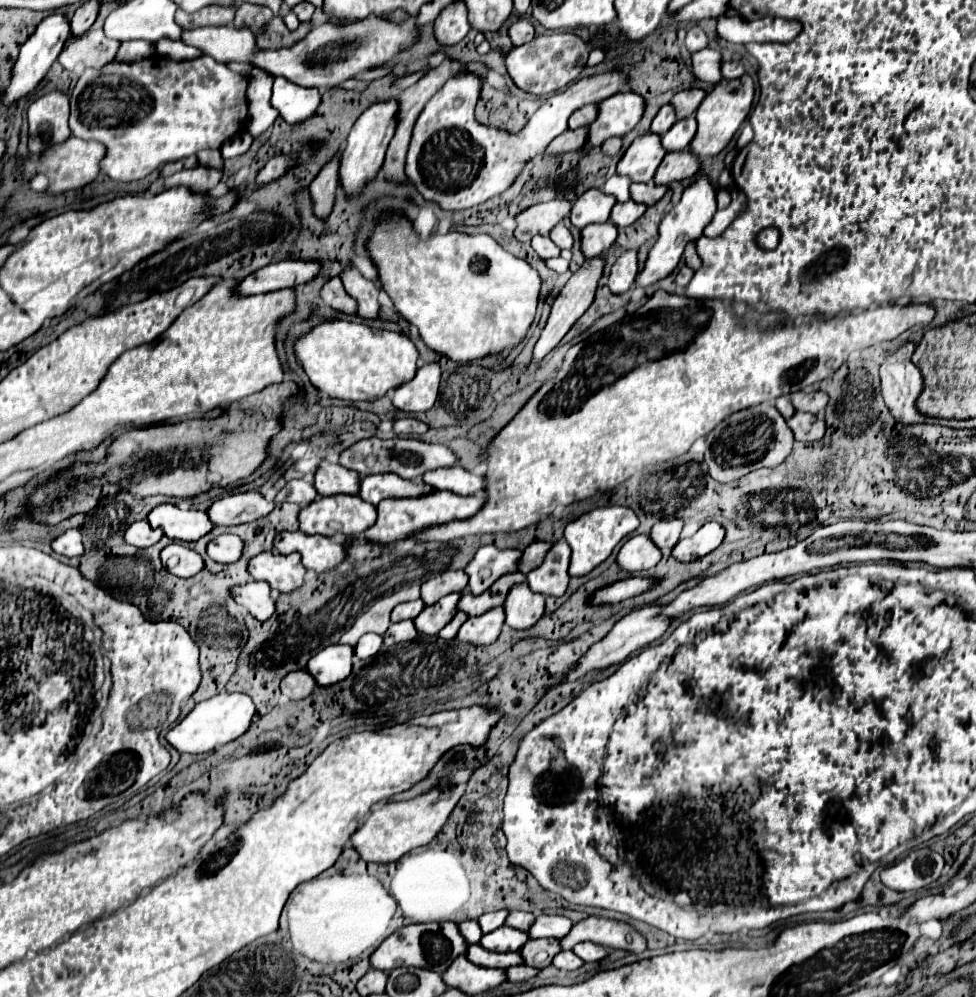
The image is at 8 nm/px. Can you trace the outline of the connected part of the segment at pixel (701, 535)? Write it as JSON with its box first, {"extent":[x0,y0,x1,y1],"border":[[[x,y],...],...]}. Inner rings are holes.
{"extent":[672,523,724,561],"border":[[[718,523],[702,525],[692,537],[680,539],[678,545],[672,549],[672,557],[676,561],[694,561],[710,551],[714,551],[724,539],[724,527]]]}

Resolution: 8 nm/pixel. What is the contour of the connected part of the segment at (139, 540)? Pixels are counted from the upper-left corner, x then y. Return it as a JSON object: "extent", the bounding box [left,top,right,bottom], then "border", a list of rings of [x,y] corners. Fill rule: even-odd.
{"extent":[124,521,162,549],"border":[[[136,521],[132,523],[126,533],[124,533],[124,541],[128,545],[134,545],[134,547],[140,547],[140,549],[146,549],[150,545],[154,545],[156,541],[160,541],[162,537],[162,529],[152,529],[148,525],[148,521]]]}

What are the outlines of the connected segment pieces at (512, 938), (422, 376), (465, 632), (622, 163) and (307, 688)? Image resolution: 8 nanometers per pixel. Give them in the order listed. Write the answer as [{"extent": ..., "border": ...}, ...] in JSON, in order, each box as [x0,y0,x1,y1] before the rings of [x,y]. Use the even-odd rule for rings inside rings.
[{"extent":[480,927,528,953],"border":[[[498,927],[492,933],[482,935],[480,945],[488,951],[506,953],[506,951],[518,951],[528,941],[528,935],[524,931],[512,929],[512,927]]]},{"extent":[392,363,440,413],"border":[[[428,363],[416,371],[412,381],[406,381],[396,389],[392,403],[396,409],[408,413],[428,411],[438,397],[438,389],[440,389],[440,365]]]},{"extent":[456,607,504,645],"border":[[[496,607],[484,615],[468,617],[468,621],[460,627],[456,639],[472,645],[490,645],[498,639],[502,625],[504,625],[504,607]]]},{"extent":[618,133,664,183],"border":[[[648,133],[638,137],[618,161],[618,175],[626,175],[632,183],[648,183],[652,181],[662,157],[664,149],[660,147],[660,135]]]},{"extent":[280,669,316,701],"border":[[[298,669],[298,671],[288,673],[280,683],[282,695],[286,699],[294,699],[294,701],[310,695],[314,687],[316,687],[316,679],[306,669]]]}]

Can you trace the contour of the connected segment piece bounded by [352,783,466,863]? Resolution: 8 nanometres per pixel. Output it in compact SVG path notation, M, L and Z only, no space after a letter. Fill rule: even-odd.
M464 783L450 785L442 789L432 789L412 801L386 803L384 807L372 811L364 825L358 827L358 831L352 835L352 847L356 849L360 859L368 863L392 863L406 855L408 851L430 843L446 823L458 799L464 795L464 787L466 787Z

